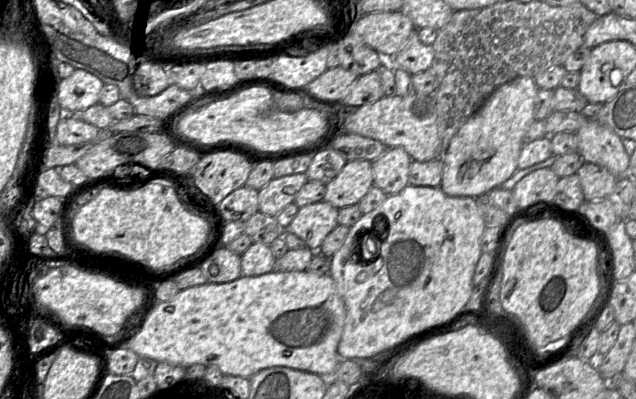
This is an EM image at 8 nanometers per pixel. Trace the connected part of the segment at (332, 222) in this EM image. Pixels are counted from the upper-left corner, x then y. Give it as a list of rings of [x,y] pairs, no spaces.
[[[328,201],[301,207],[291,223],[292,231],[301,237],[313,251],[318,251],[326,237],[339,225],[339,208]]]

